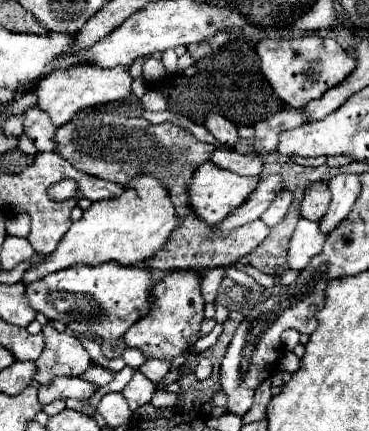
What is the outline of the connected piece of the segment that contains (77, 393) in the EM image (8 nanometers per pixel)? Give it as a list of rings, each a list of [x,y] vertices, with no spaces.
[[[58,377],[50,387],[38,389],[38,403],[44,407],[52,401],[66,401],[66,399],[86,399],[92,397],[96,391],[96,385],[90,381],[84,381],[80,377]]]

